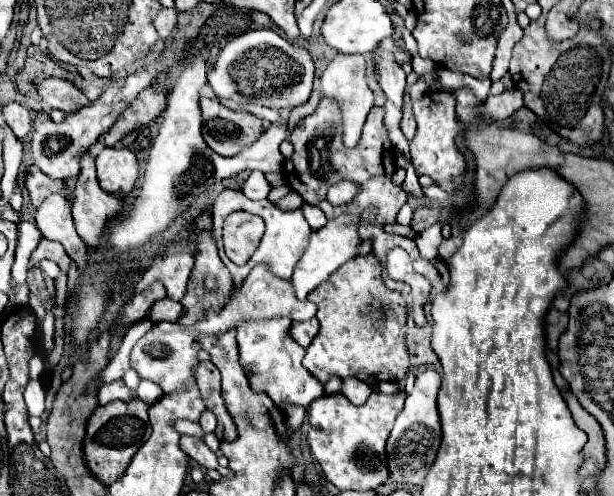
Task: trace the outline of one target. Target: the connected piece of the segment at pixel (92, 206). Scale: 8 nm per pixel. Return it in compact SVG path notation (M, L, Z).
M85 154L81 160L81 172L77 176L73 194L75 228L89 248L97 248L107 222L117 216L125 204L121 198L103 192L95 176L95 162L89 154Z

